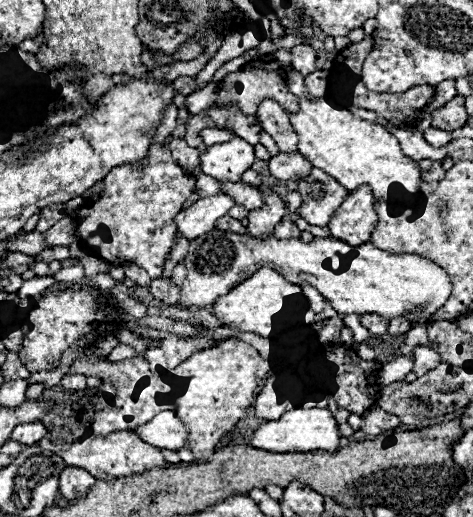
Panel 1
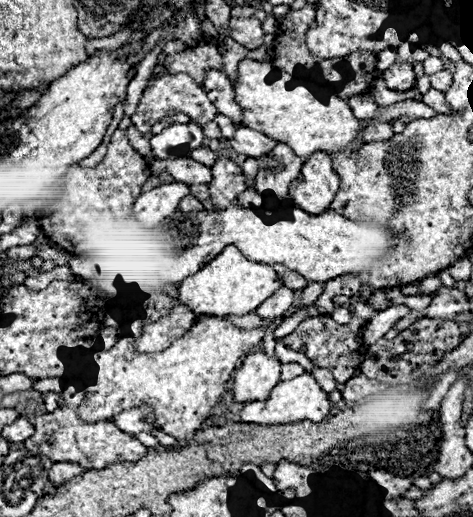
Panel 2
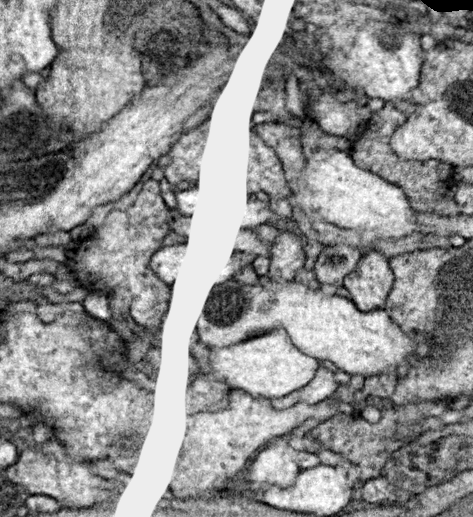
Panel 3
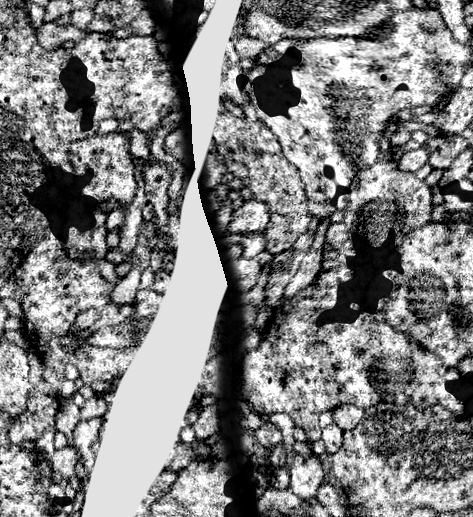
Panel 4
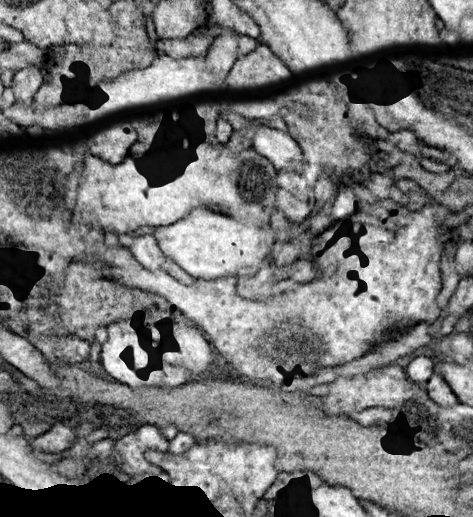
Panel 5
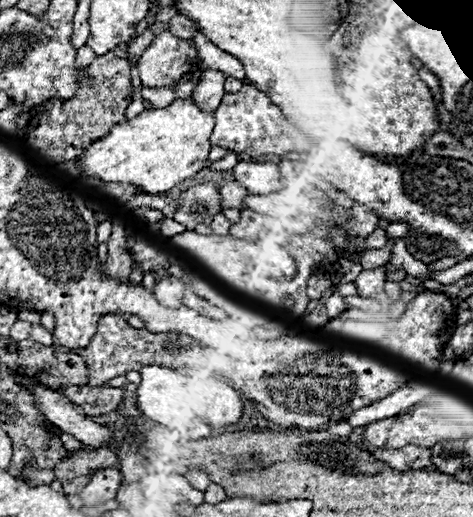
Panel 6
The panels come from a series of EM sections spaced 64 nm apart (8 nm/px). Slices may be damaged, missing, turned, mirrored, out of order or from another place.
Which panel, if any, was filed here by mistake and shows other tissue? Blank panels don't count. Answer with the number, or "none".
4

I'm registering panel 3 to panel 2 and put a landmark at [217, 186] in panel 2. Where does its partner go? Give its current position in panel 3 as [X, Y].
[277, 265]

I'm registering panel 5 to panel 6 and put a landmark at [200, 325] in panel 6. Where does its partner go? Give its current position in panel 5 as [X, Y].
[168, 284]

